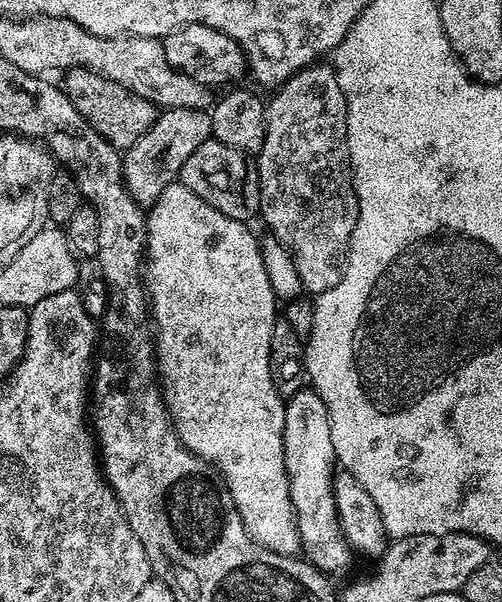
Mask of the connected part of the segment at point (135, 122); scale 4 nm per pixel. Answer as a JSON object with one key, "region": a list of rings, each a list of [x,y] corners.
{"region":[[[67,69],[64,77],[64,88],[68,99],[72,99],[75,114],[81,120],[83,117],[84,120],[90,121],[91,127],[102,136],[99,138],[113,149],[125,151],[132,148],[138,138],[147,133],[158,119],[159,106],[128,91],[128,87],[120,87],[120,83],[105,78],[102,74],[86,69]]]}

